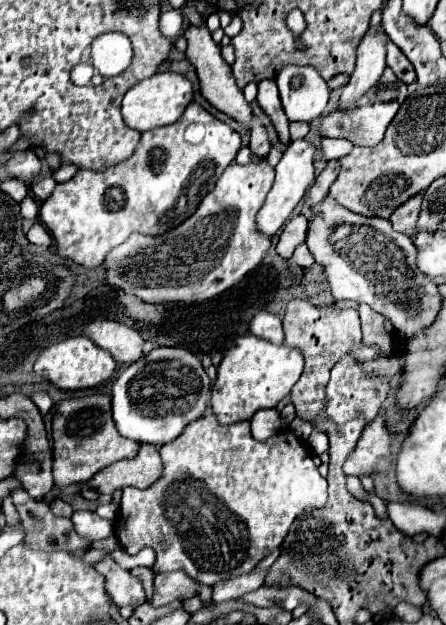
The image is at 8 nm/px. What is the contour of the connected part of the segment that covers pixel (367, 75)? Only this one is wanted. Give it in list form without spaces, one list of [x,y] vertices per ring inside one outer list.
[[[370,30],[362,44],[358,46],[358,58],[356,58],[356,70],[350,76],[350,82],[344,86],[342,96],[338,100],[338,108],[352,112],[352,106],[360,102],[362,94],[376,86],[378,78],[382,76],[386,68],[386,48],[384,48],[384,32],[382,30]]]

